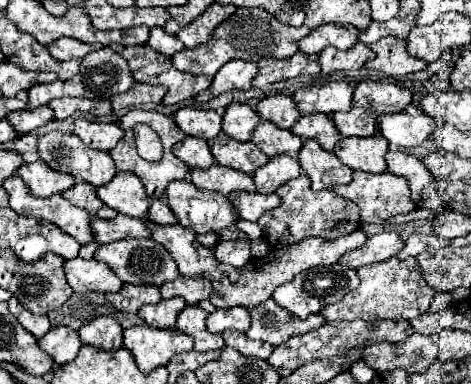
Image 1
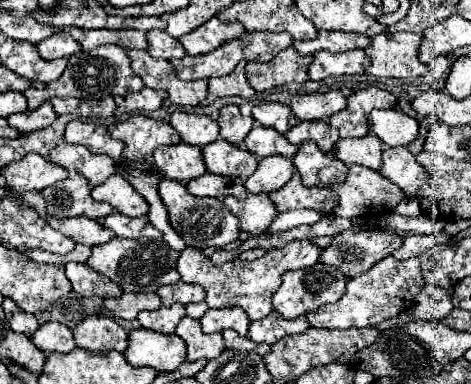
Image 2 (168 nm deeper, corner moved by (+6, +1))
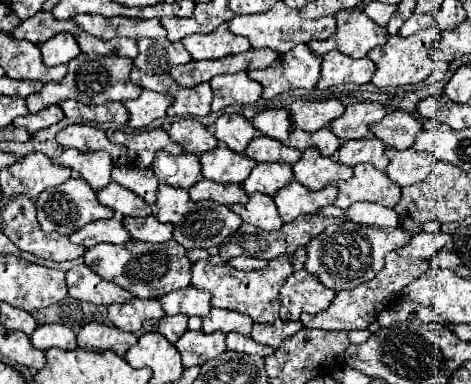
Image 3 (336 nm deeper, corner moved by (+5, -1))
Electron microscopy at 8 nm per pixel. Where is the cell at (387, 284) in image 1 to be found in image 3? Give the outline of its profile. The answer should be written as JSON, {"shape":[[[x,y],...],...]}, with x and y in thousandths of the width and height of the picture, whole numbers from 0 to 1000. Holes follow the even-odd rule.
{"shape":[[[828,656],[815,672],[815,698],[798,714],[794,729],[786,729],[752,755],[718,760],[709,786],[696,797],[696,807],[675,813],[675,818],[641,818],[637,839],[650,854],[679,854],[679,859],[773,859],[773,854],[781,854],[786,839],[794,839],[803,828],[803,818],[811,807],[828,807],[832,797],[841,797],[854,776],[849,771],[854,750],[862,750],[883,724],[892,724],[909,698],[917,698],[909,677],[866,677],[866,672],[845,667],[841,656]]]}

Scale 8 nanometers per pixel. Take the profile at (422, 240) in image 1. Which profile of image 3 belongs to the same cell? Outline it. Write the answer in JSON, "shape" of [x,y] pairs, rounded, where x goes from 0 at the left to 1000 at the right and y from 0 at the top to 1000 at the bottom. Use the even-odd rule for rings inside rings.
{"shape":[[[892,604],[879,609],[870,620],[870,630],[845,651],[845,661],[854,672],[896,672],[896,677],[913,677],[926,656],[934,656],[938,646],[955,646],[960,641],[960,615],[943,609],[943,604],[926,604],[926,609],[909,609],[909,604]]]}

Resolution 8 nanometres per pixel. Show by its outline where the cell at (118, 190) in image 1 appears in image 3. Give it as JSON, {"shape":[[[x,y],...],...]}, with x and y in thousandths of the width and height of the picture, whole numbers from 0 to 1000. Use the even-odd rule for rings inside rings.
{"shape":[[[234,474],[217,495],[208,495],[204,516],[221,536],[238,542],[242,552],[251,552],[259,563],[318,563],[323,557],[323,542],[293,505],[268,495],[263,484],[255,484],[246,474]]]}

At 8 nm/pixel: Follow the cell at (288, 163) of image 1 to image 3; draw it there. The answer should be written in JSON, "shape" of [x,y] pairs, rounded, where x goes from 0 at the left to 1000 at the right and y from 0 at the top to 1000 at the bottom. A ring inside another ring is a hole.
{"shape":[[[544,427],[535,453],[514,474],[514,490],[527,505],[556,500],[582,510],[616,469],[624,469],[624,453],[620,453],[620,432],[611,427]]]}

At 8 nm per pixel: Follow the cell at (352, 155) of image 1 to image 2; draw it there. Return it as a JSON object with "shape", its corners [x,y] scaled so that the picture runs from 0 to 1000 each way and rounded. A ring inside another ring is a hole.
{"shape":[[[779,349],[775,359],[741,359],[741,365],[720,365],[707,385],[711,411],[732,422],[737,432],[745,427],[766,427],[788,443],[809,438],[809,396],[813,396],[813,370],[796,349]]]}

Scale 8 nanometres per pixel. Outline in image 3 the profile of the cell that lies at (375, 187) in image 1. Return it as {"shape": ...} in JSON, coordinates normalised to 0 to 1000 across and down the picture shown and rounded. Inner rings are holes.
{"shape":[[[756,427],[752,458],[735,474],[718,474],[713,484],[722,505],[709,536],[730,547],[756,526],[798,526],[820,542],[837,542],[854,510],[849,484],[786,427]]]}

